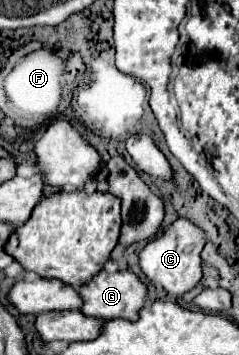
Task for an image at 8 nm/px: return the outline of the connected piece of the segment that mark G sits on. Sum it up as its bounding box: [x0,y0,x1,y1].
[81,270,147,322]

